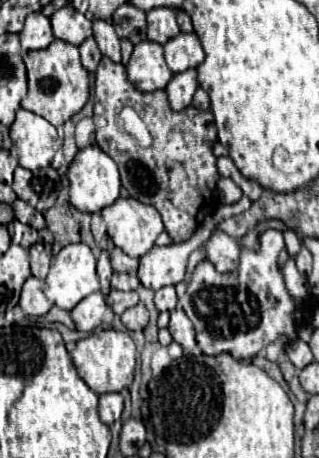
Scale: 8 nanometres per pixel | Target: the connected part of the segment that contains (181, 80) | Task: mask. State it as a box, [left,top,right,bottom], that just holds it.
[166,70,198,112]

